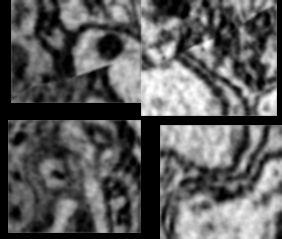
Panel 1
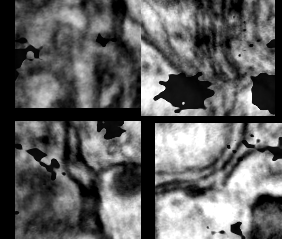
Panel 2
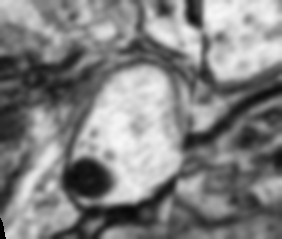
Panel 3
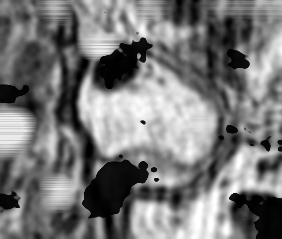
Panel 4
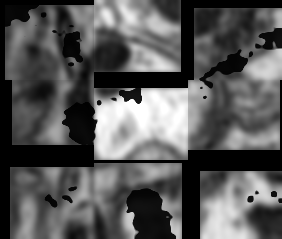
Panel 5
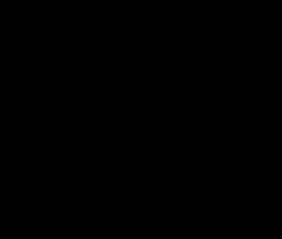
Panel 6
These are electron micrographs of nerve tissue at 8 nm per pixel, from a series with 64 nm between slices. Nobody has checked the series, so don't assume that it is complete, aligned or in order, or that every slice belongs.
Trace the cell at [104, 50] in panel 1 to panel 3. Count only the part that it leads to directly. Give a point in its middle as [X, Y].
[130, 144]

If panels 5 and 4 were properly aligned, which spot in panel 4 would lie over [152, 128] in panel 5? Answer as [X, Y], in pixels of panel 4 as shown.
[151, 131]

